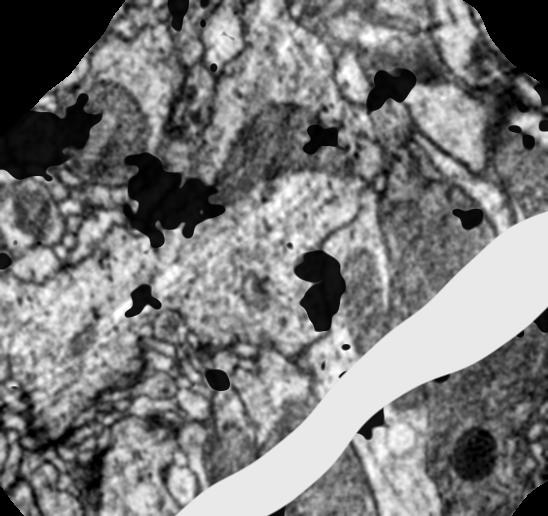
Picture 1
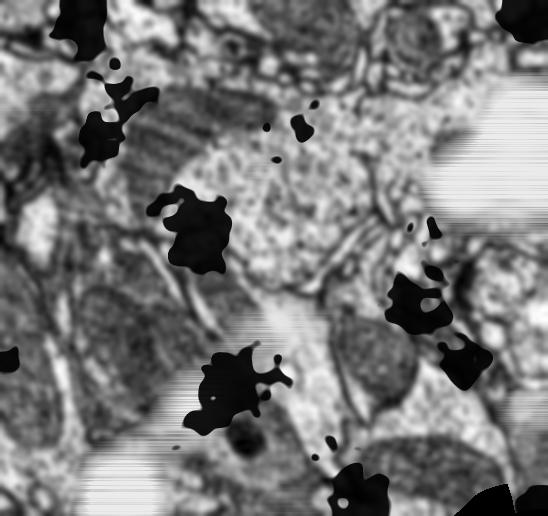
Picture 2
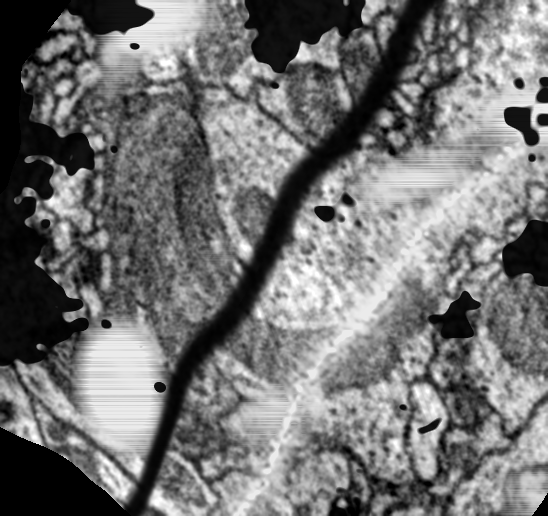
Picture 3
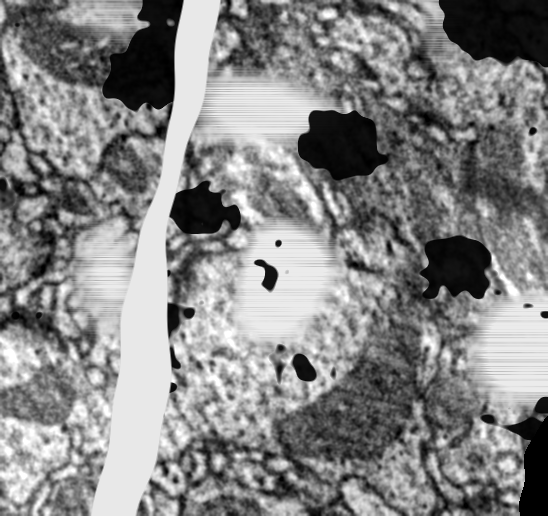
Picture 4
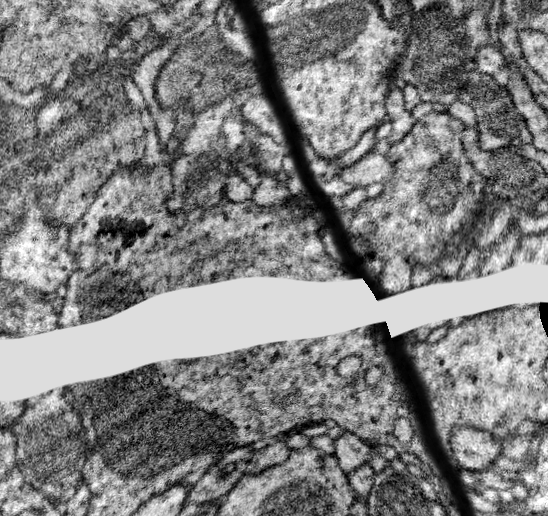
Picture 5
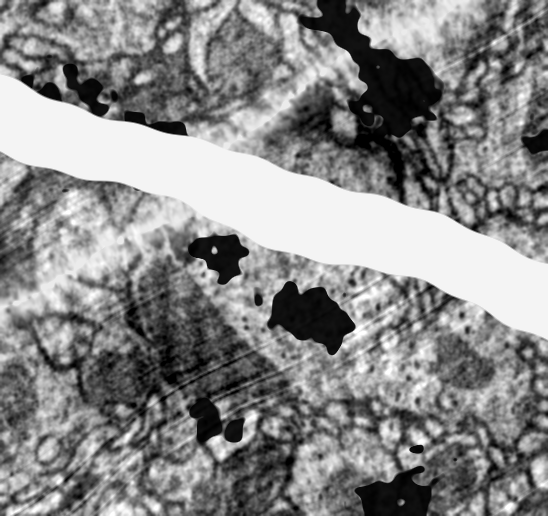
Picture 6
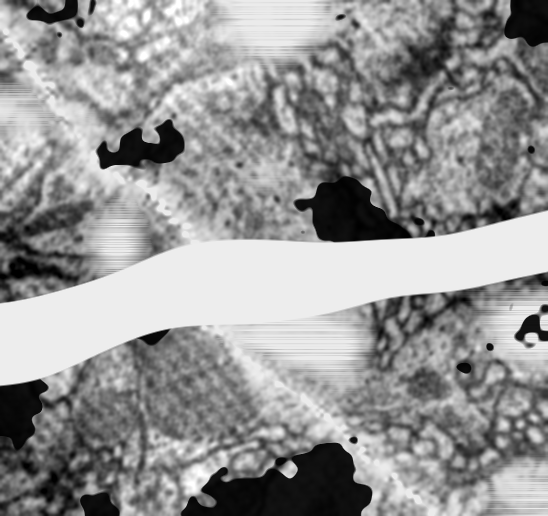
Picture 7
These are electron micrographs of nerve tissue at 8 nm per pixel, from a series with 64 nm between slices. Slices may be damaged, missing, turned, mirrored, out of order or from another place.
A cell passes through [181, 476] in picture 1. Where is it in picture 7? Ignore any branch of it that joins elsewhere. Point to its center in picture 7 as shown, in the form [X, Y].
[397, 140]

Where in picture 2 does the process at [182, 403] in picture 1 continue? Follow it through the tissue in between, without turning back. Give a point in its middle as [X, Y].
[408, 267]

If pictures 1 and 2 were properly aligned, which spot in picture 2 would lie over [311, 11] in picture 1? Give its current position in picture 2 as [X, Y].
[64, 74]

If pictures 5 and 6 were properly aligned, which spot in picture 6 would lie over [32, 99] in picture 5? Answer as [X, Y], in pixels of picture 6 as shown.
[91, 68]

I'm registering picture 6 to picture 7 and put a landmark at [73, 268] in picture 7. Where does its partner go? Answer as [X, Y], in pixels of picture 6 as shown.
[92, 299]

